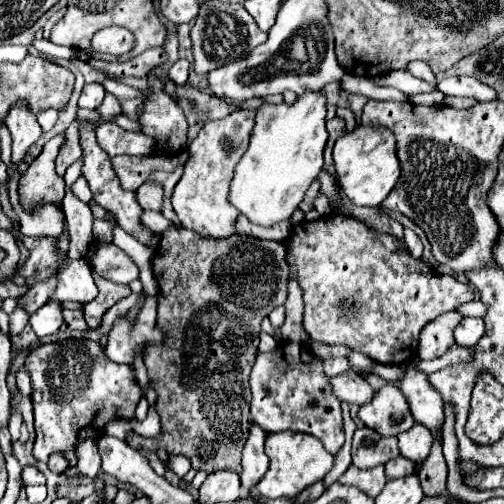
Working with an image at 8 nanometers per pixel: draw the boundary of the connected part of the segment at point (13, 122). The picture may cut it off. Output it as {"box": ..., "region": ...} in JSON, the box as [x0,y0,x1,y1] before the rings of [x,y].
{"box":[4,103,42,163],"region":[[[12,103],[4,117],[6,127],[12,133],[12,163],[20,163],[26,149],[40,137],[42,127],[36,121],[36,115],[32,115],[32,109],[26,107],[26,103]]]}

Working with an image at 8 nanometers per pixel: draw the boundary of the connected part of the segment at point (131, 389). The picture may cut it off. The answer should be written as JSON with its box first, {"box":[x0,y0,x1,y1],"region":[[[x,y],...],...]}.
{"box":[24,339,142,467],"region":[[[66,339],[60,343],[40,345],[30,351],[24,367],[32,379],[36,425],[32,455],[38,461],[48,461],[50,453],[62,451],[74,467],[76,445],[88,437],[98,439],[110,419],[134,419],[134,409],[142,397],[132,367],[108,361],[102,355],[100,343],[94,341]]]}

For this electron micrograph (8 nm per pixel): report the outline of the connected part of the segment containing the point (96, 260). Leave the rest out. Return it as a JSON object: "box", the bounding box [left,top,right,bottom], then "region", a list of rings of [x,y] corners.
{"box":[86,243,138,285],"region":[[[94,243],[86,255],[86,261],[92,271],[104,279],[112,279],[114,283],[128,285],[130,281],[138,279],[136,263],[112,243]]]}

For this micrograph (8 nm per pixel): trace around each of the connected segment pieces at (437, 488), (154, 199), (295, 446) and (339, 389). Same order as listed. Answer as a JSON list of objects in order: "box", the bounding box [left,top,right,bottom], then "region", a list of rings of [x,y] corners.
[{"box":[418,435,448,495],"region":[[[434,435],[434,445],[430,449],[430,455],[422,463],[418,477],[422,483],[422,489],[426,495],[448,495],[446,489],[446,461],[442,457],[442,437]]]},{"box":[136,183,162,211],"region":[[[144,183],[144,187],[138,187],[136,197],[138,197],[138,203],[142,205],[142,209],[160,211],[160,207],[162,207],[162,187],[160,185]]]},{"box":[256,433,334,499],"region":[[[270,433],[266,439],[266,455],[270,457],[270,467],[260,483],[256,483],[256,491],[268,499],[296,497],[308,485],[324,479],[334,463],[334,457],[324,449],[324,445],[306,433]]]},{"box":[330,371,374,405],"region":[[[354,371],[330,377],[330,387],[336,399],[348,405],[364,405],[374,395],[372,387],[362,379],[362,375],[356,375]]]}]

